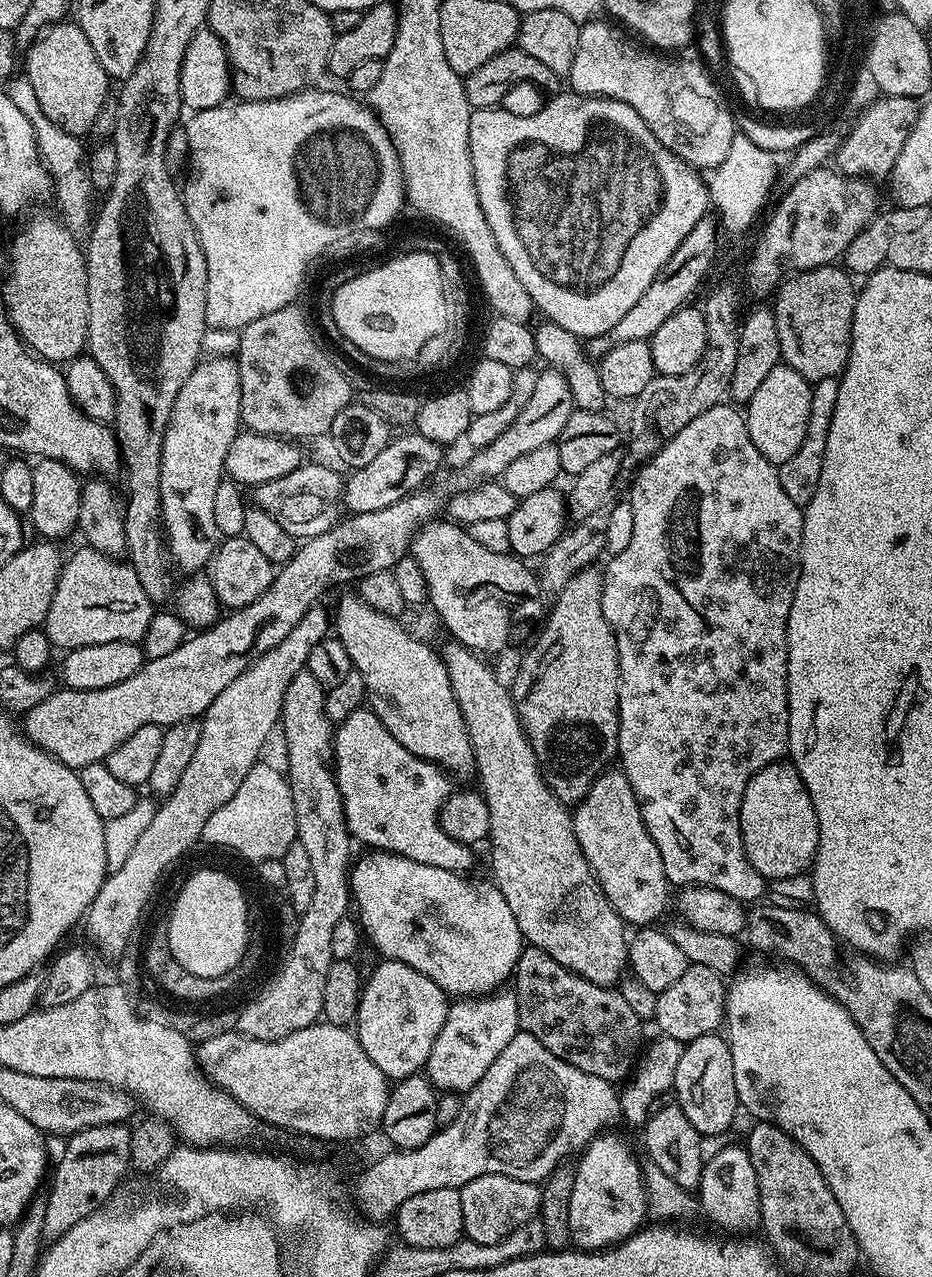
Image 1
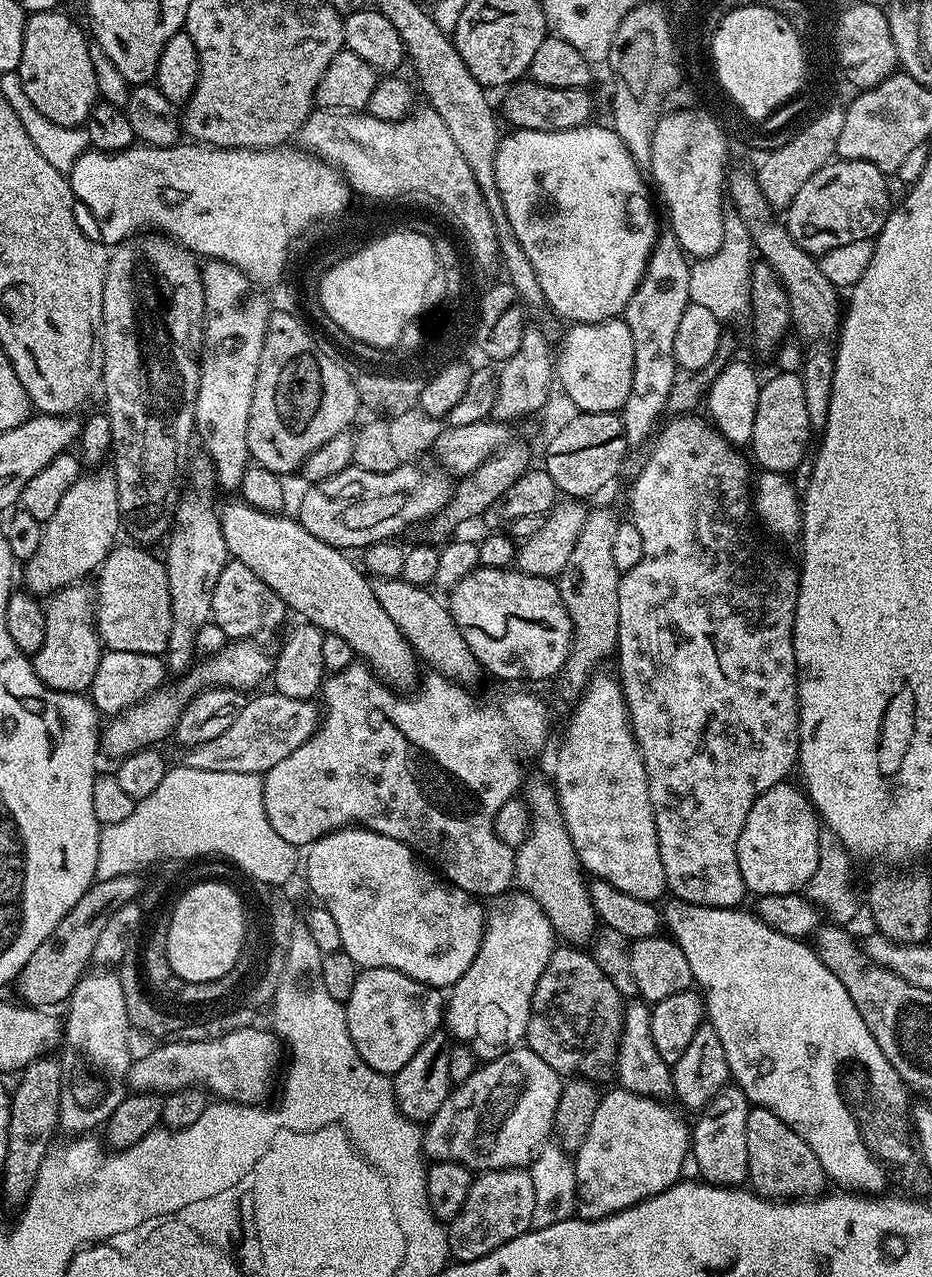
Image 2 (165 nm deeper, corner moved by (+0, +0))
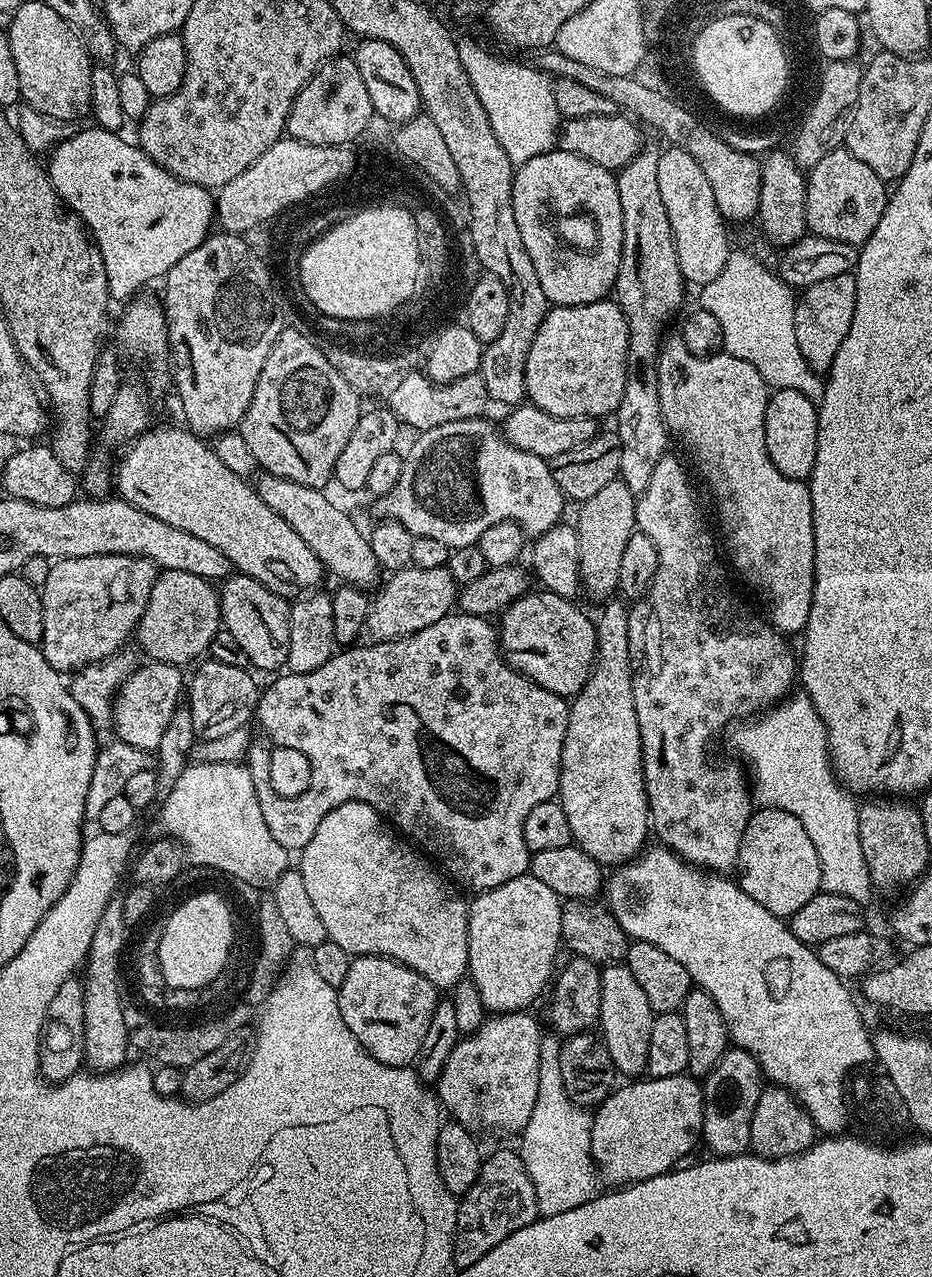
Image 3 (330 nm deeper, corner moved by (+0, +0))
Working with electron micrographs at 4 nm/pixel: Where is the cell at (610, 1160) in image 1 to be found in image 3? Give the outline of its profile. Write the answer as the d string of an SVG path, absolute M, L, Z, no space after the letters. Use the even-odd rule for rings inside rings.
M685 1074L682 1076L671 1076L670 1078L658 1078L657 1080L651 1078L636 1078L625 1084L628 1085L626 1085L625 1088L623 1088L623 1086L617 1087L598 1105L592 1118L592 1158L596 1165L597 1173L599 1173L603 1179L605 1176L605 1178L612 1183L609 1185L612 1186L631 1186L640 1184L642 1181L649 1180L655 1176L664 1176L667 1172L673 1171L673 1169L683 1161L680 1159L695 1146L696 1140L698 1144L698 1138L704 1135L704 1089L701 1081L697 1079L697 1077L691 1074Z

